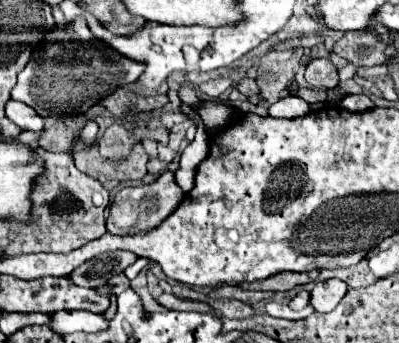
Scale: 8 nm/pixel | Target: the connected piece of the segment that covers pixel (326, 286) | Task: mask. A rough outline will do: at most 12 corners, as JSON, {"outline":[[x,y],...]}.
{"outline":[[338,278],[318,282],[310,292],[316,312],[340,304],[348,286]]}

